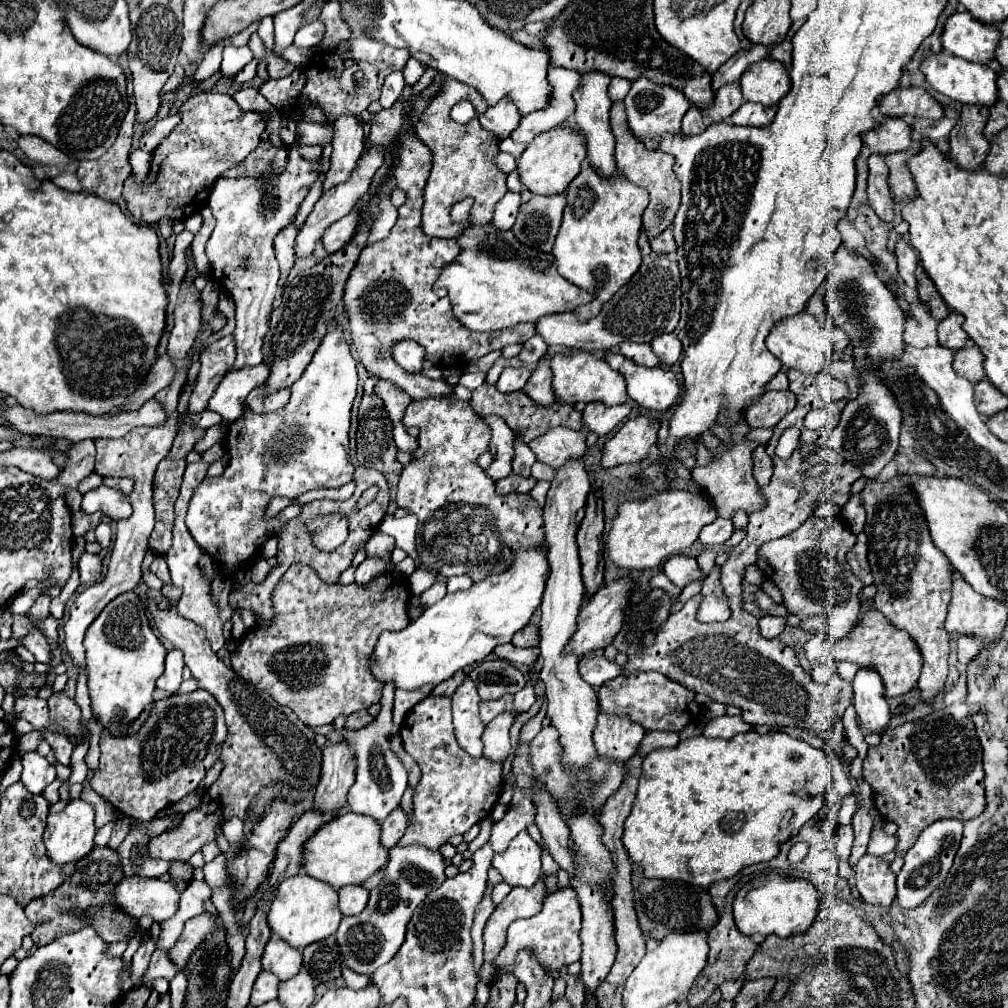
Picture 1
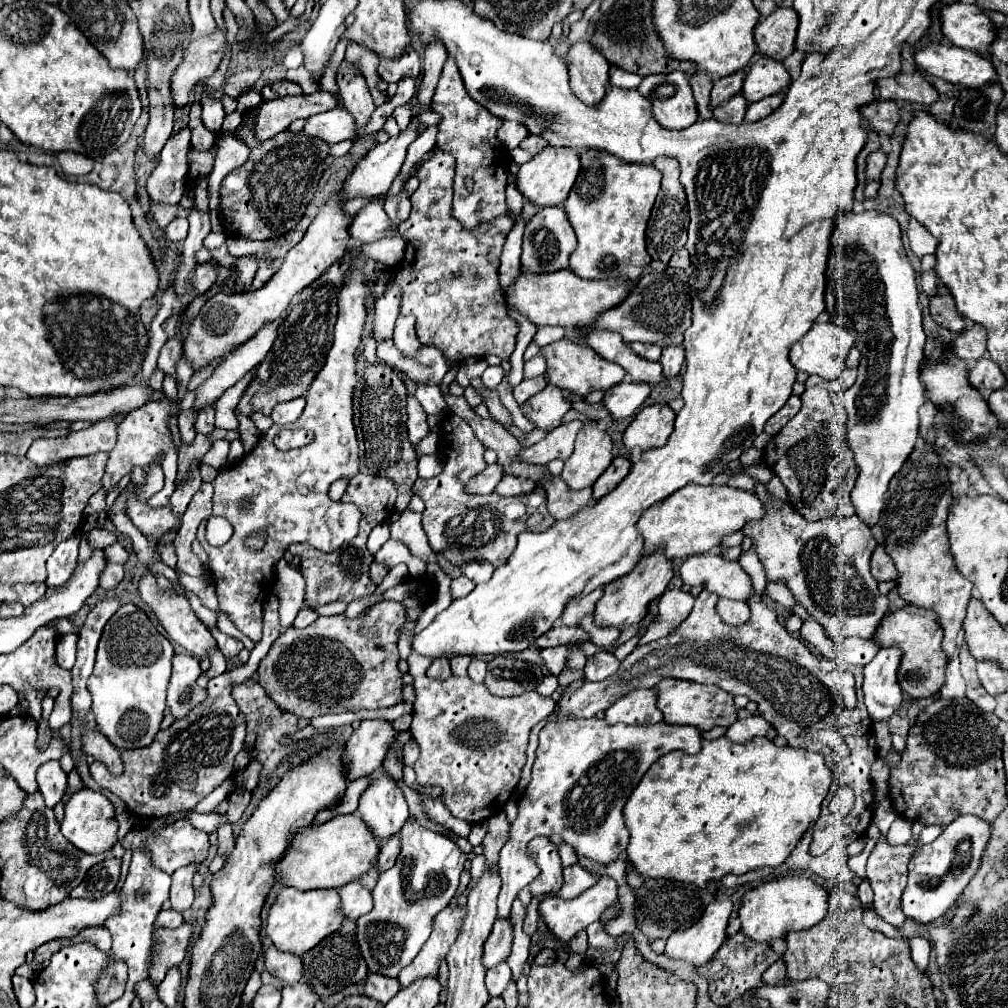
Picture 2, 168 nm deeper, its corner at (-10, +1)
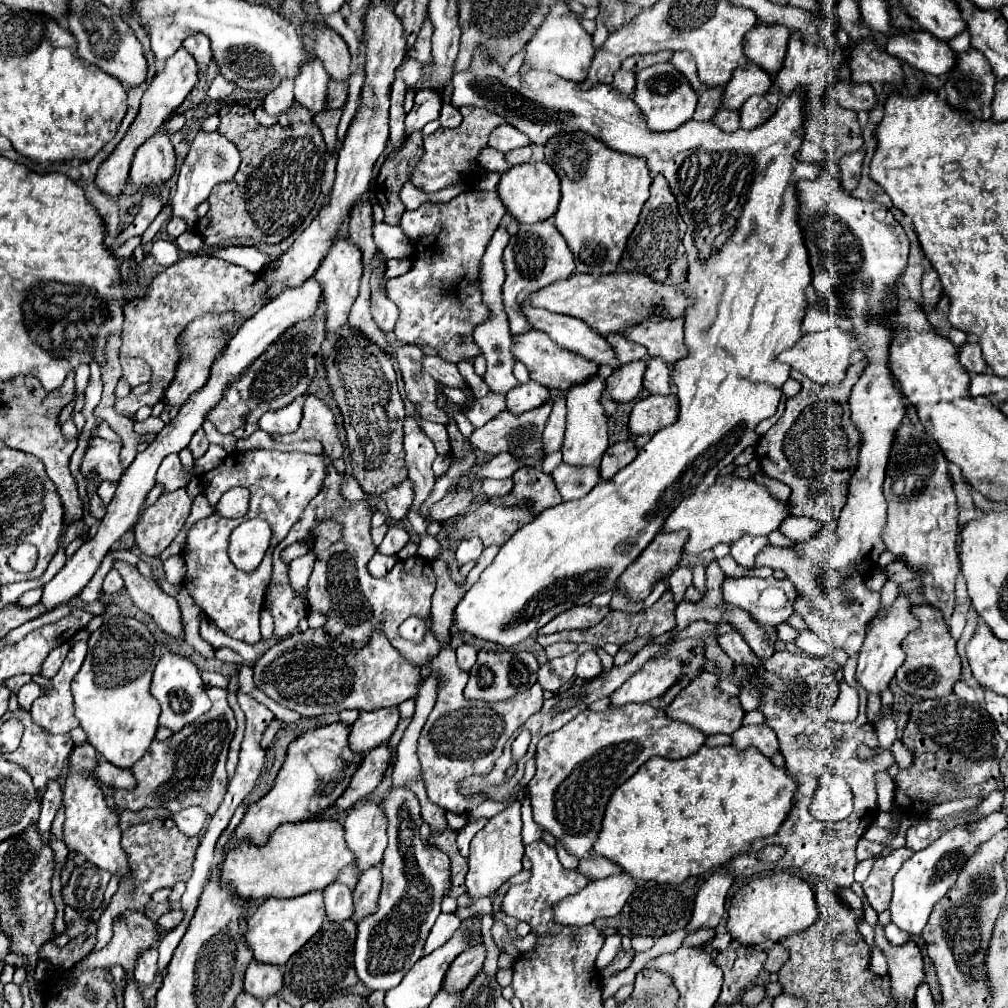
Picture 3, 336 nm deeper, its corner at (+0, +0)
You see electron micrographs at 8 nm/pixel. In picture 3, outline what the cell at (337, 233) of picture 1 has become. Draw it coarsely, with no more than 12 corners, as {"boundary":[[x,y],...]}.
{"boundary":[[373,222],[373,238],[387,258],[409,258],[413,244],[399,226]]}

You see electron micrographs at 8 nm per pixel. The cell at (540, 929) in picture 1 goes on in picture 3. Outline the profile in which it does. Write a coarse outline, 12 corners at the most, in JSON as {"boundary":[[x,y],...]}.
{"boundary":[[631,876],[589,882],[553,906],[561,926],[617,916],[637,888]]}

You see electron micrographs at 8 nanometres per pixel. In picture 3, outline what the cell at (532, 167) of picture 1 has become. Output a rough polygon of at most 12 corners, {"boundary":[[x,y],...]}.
{"boundary":[[545,162],[503,172],[497,186],[521,224],[551,218],[559,176]]}

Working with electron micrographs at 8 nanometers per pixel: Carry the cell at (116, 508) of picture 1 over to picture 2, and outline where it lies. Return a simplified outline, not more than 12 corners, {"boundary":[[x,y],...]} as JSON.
{"boundary":[[127,489],[127,515],[133,525],[157,543],[177,531],[181,517],[163,507],[139,505]]}

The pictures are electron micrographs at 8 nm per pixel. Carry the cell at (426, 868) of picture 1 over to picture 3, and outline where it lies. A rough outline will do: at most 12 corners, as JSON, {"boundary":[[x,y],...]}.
{"boundary":[[391,788],[383,890],[357,924],[355,970],[391,990],[423,956],[451,876]]}

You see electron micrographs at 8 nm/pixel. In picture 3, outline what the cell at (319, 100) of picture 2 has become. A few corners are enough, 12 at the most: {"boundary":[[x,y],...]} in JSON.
{"boundary":[[329,82],[325,108],[341,108],[347,100],[347,84]]}

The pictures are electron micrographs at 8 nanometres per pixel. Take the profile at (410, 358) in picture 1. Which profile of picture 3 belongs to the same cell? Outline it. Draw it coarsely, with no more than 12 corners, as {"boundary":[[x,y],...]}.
{"boundary":[[377,252],[371,276],[371,314],[383,332],[395,330],[399,310],[379,292],[381,270]]}

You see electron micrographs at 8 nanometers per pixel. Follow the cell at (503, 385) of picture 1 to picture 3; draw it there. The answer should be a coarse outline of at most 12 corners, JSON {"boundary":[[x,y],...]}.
{"boundary":[[533,380],[507,394],[507,410],[521,414],[549,400],[549,390]]}

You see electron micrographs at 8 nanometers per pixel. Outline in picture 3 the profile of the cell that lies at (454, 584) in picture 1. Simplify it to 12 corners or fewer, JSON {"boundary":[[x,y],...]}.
{"boundary":[[467,538],[455,550],[457,564],[477,562],[481,540]]}

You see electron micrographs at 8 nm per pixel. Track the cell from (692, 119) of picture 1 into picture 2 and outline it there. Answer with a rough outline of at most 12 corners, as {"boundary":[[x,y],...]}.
{"boundary":[[707,73],[689,75],[699,117],[711,119],[709,93],[713,79]]}

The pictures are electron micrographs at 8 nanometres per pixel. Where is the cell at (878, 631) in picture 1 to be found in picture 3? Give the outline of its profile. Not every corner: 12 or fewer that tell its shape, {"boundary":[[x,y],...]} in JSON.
{"boundary":[[913,608],[919,628],[901,648],[901,690],[951,694],[961,662],[941,610]]}

